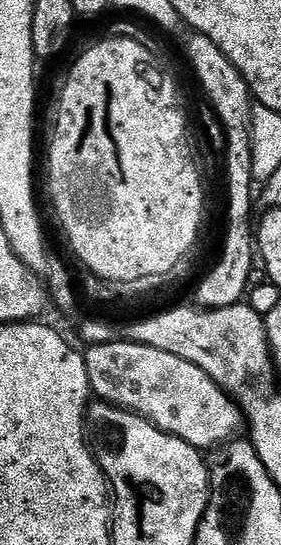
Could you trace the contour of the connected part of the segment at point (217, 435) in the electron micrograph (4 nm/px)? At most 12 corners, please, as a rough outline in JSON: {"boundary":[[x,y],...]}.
{"boundary":[[124,338],[83,355],[98,401],[216,450],[240,404],[187,358]]}

